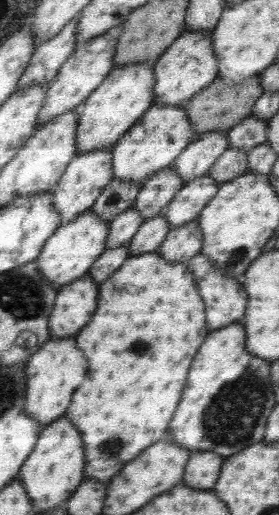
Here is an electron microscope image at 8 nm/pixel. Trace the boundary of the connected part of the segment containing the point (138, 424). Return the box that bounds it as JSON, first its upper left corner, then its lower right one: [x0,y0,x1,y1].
[66,251,206,483]

